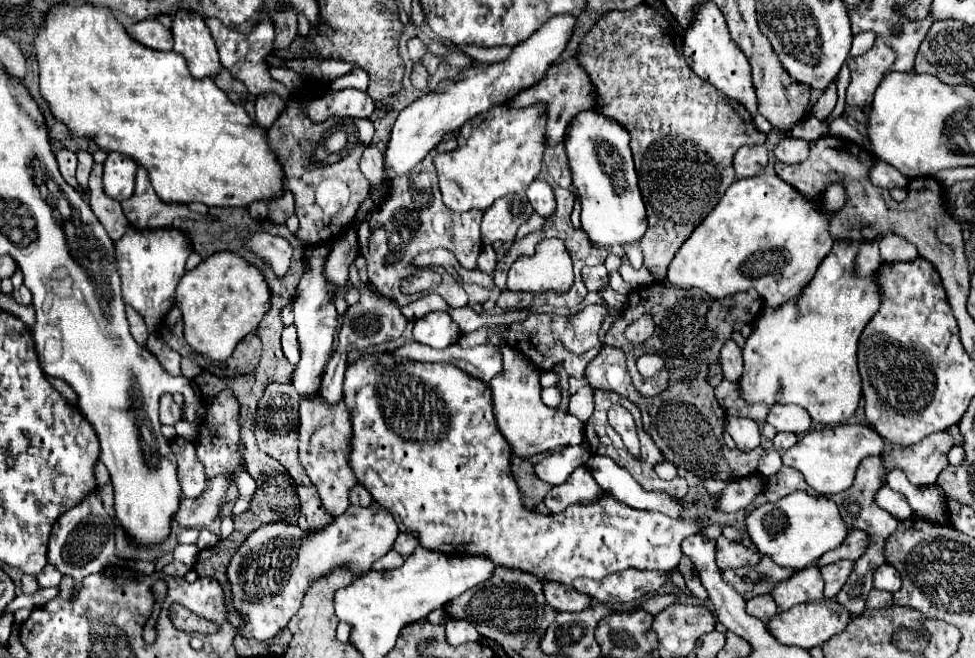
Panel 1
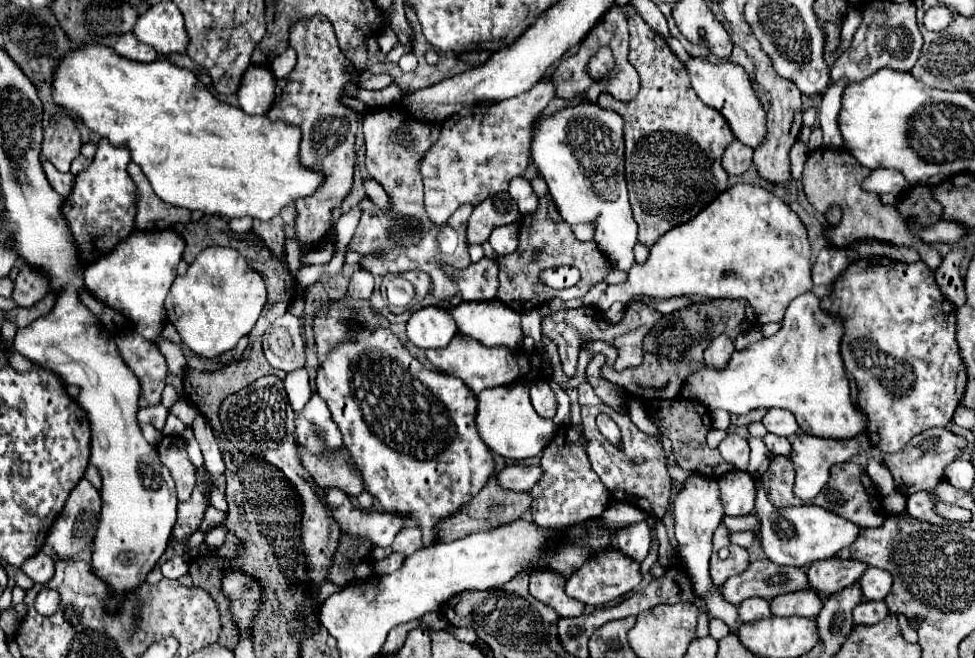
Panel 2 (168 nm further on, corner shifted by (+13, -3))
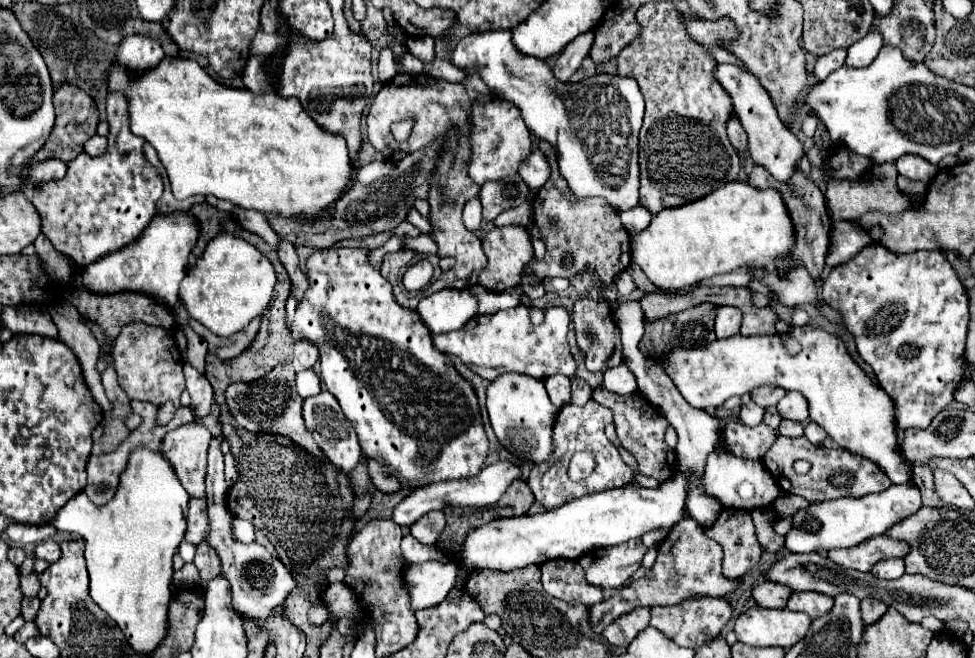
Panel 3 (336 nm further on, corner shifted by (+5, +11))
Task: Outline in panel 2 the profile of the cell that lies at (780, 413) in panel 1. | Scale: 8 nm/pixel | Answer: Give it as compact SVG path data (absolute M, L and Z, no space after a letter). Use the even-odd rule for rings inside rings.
M770 408L766 412L766 416L762 418L762 424L768 428L768 432L772 432L776 436L786 436L786 438L794 436L800 430L792 412L782 410L782 408Z

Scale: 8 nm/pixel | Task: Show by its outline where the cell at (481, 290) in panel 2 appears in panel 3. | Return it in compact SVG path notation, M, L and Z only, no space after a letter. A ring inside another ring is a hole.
M500 226L484 234L482 244L488 256L488 266L480 272L478 284L490 292L504 292L506 288L516 288L522 278L522 268L534 258L530 232L524 226Z

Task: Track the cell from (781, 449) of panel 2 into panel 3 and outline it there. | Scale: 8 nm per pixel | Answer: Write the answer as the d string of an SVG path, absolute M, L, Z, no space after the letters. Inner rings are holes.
M782 420L782 422L780 422L780 428L778 428L778 432L780 432L782 436L798 438L798 436L802 436L802 434L804 434L804 426L802 426L800 422L792 422L792 420Z

